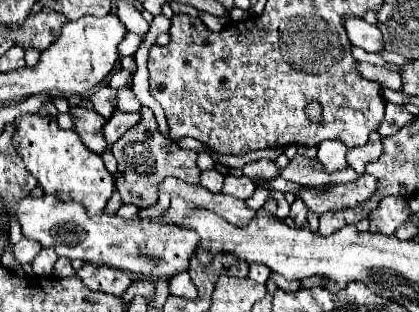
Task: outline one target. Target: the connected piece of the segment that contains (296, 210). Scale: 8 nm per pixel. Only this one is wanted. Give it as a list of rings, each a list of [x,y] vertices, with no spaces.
[[[297,198],[297,200],[291,204],[289,216],[295,220],[297,226],[305,226],[305,222],[307,222],[307,208],[305,208],[305,202],[303,202],[301,198]]]

